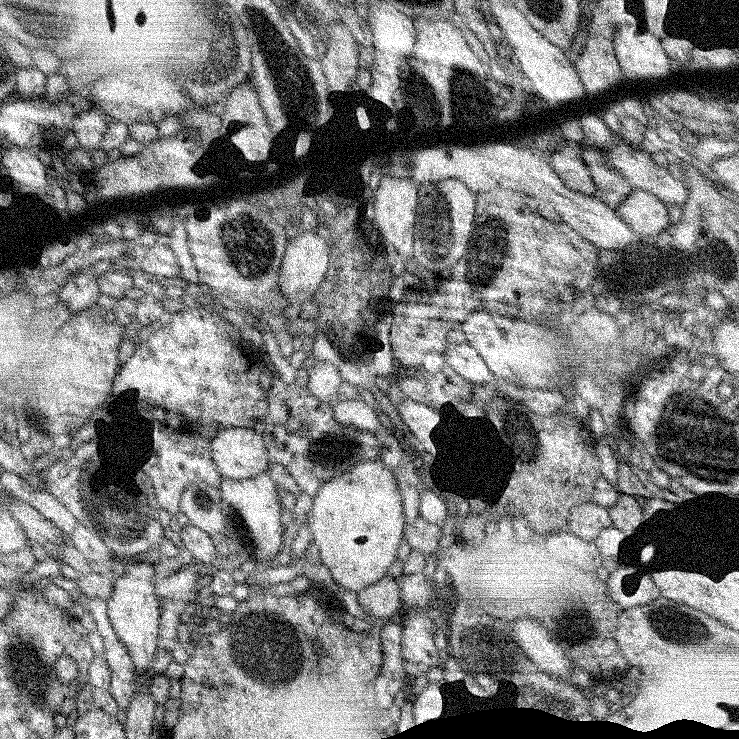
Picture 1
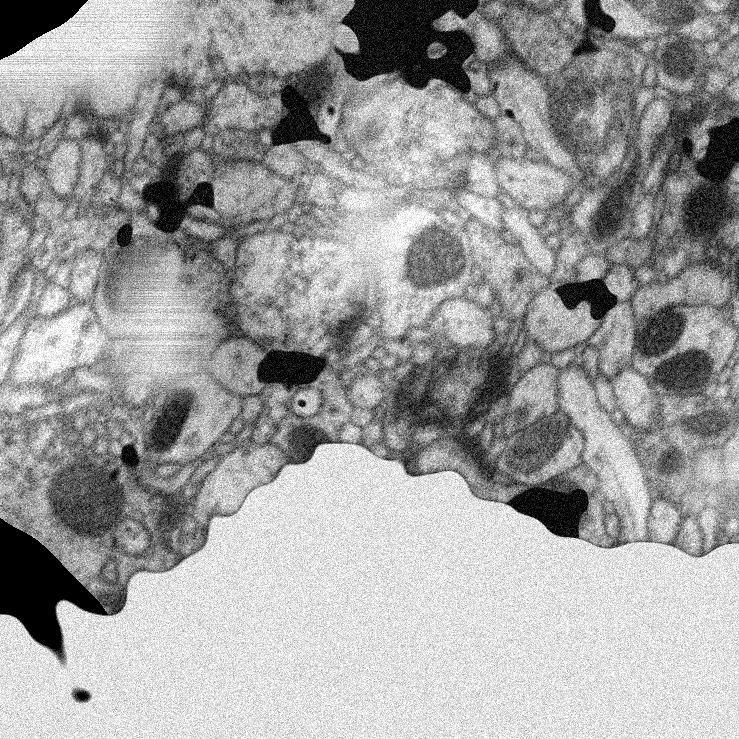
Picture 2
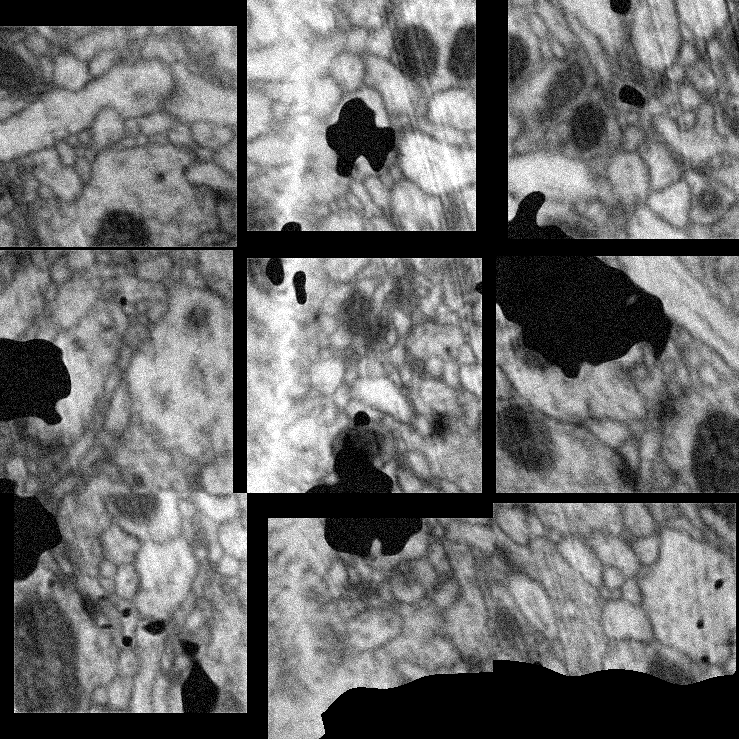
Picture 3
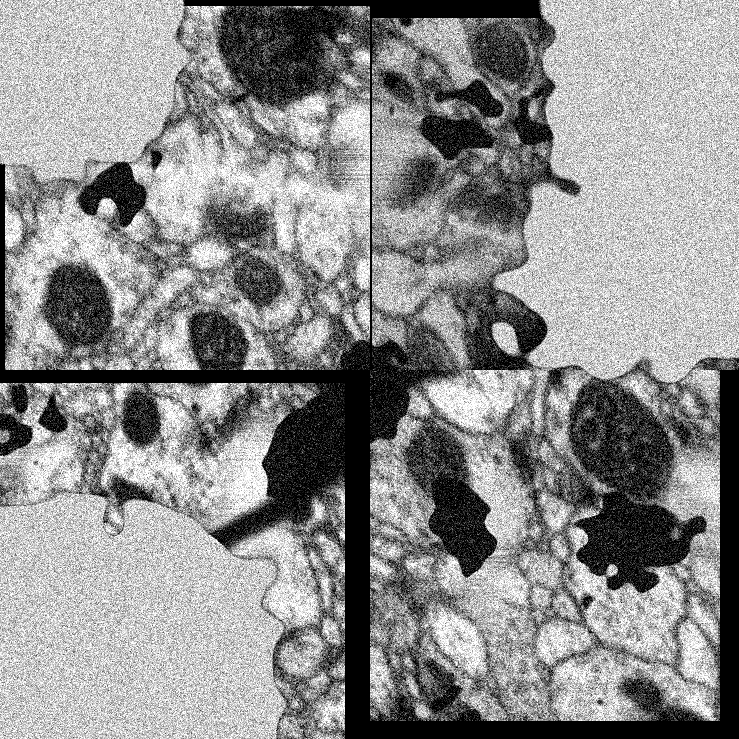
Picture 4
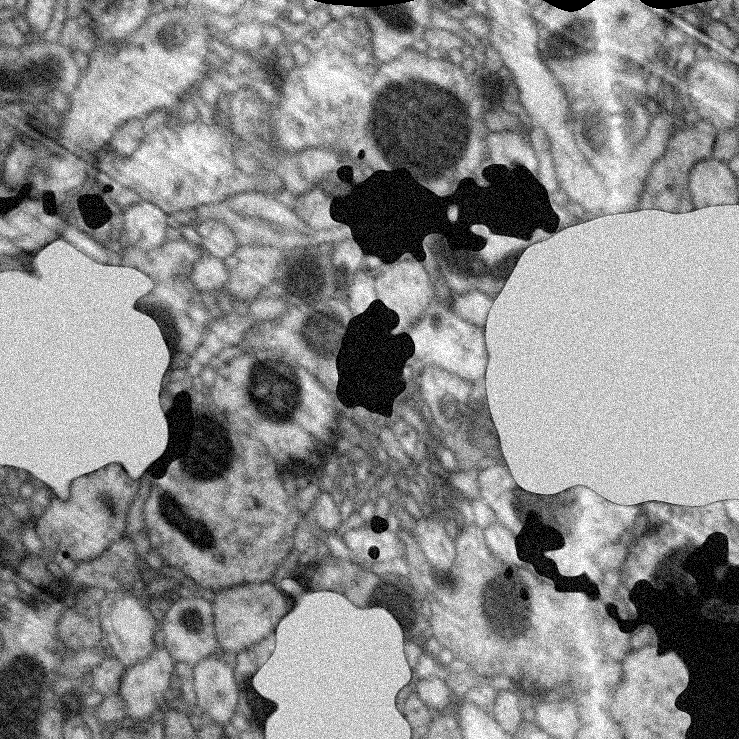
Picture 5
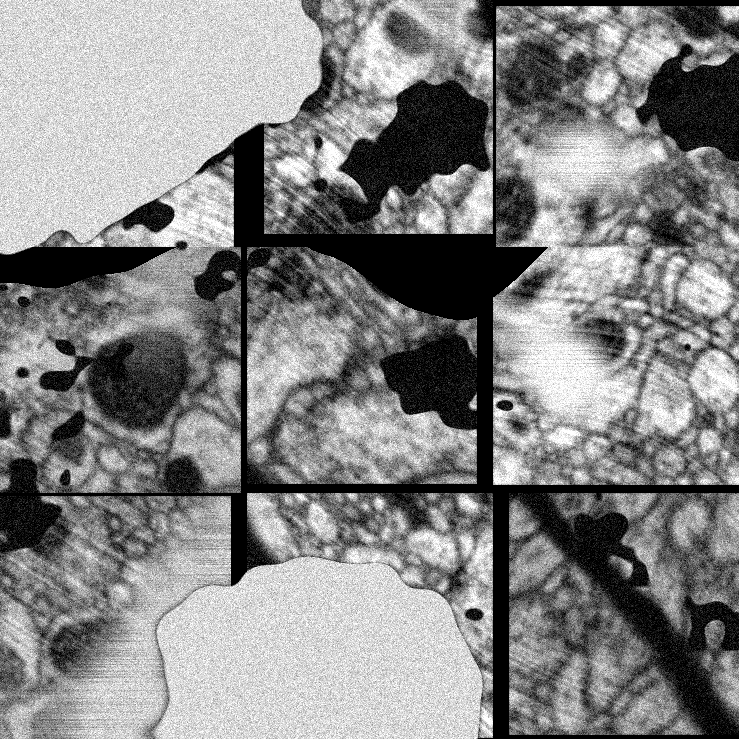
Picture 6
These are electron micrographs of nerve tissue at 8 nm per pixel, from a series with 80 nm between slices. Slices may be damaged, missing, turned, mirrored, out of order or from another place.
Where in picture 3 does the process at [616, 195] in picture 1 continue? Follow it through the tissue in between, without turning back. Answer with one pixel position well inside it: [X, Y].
[663, 168]

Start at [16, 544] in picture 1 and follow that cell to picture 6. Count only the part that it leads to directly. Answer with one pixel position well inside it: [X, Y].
[297, 171]

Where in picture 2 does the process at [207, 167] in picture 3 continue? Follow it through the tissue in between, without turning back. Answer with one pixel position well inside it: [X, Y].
[484, 183]

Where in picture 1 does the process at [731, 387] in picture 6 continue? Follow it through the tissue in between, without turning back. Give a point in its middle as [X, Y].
[640, 58]

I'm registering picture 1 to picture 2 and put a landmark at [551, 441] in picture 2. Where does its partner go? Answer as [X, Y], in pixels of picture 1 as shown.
[435, 212]

